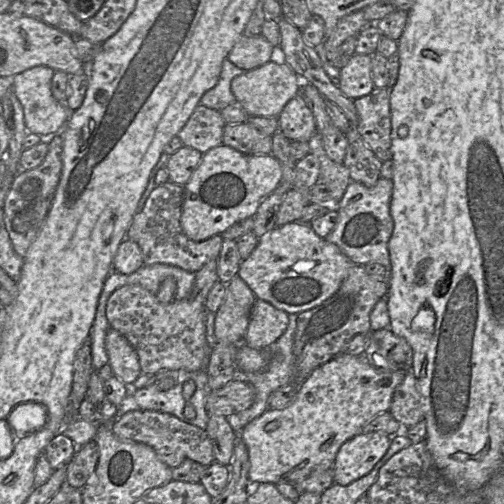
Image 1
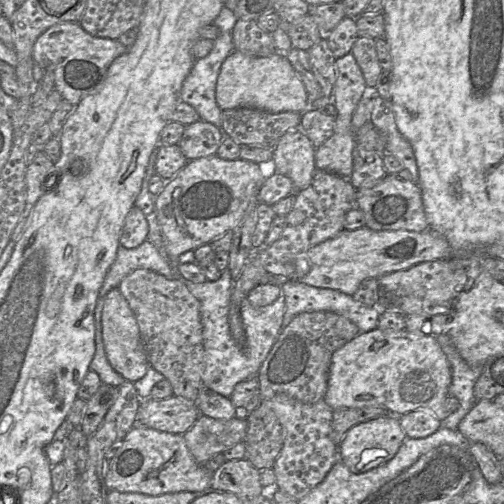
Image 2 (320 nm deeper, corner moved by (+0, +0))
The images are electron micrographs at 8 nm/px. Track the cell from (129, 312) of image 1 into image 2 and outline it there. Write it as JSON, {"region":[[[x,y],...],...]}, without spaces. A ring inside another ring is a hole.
{"region":[[[145,269],[126,276],[118,288],[135,314],[150,366],[171,383],[174,396],[196,401],[204,368],[203,325],[196,298],[181,281]]]}

